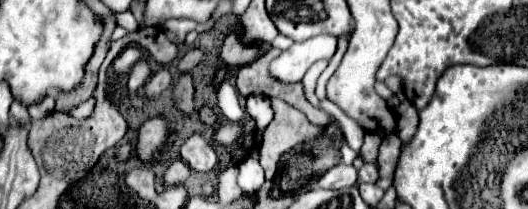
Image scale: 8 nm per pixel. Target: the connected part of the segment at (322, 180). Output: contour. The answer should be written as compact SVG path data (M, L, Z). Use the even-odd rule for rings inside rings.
M345 163L335 165L315 181L315 185L323 189L341 189L341 187L351 187L355 183L357 183L357 169Z

